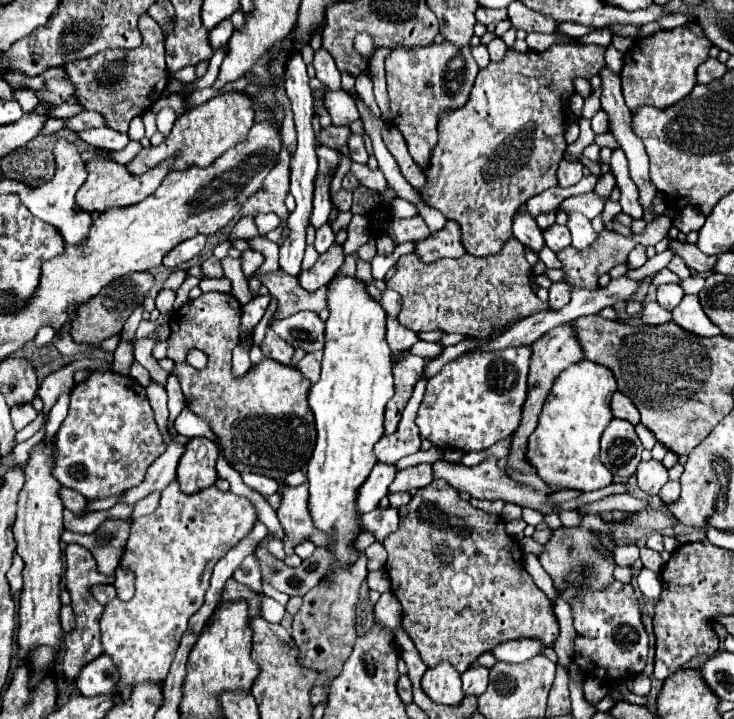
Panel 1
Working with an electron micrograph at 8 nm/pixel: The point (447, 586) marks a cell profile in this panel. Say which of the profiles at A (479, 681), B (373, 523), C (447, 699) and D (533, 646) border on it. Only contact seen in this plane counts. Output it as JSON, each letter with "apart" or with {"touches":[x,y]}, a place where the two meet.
{"A":{"touches":[468,667]},"B":{"touches":[396,529]},"C":{"touches":[449,663]},"D":{"touches":[518,639]}}

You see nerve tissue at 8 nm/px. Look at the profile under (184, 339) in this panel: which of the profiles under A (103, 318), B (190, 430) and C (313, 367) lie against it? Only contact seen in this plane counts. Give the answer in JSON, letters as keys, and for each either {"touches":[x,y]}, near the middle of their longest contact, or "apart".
{"A":"apart","B":{"touches":[205,421]},"C":{"touches":[303,374]}}

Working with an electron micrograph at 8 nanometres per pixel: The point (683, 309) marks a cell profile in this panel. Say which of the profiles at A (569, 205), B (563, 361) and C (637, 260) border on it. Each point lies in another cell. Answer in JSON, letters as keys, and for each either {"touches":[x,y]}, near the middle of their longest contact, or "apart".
{"A":"apart","B":"apart","C":"apart"}

